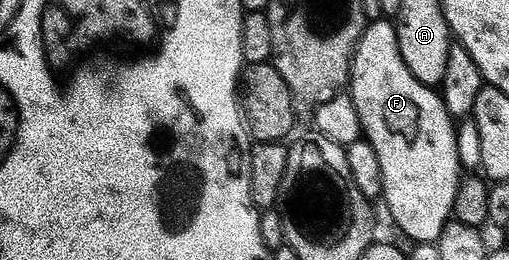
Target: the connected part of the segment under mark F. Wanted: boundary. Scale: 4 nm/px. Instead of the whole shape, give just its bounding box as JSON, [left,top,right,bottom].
[348,18,463,244]

